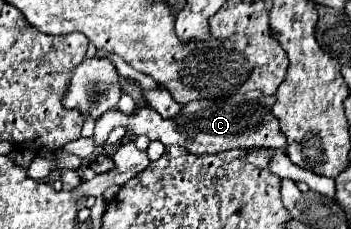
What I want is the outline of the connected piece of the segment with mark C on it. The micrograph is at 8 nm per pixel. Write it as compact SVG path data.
M249 91L241 97L241 101L229 99L199 99L191 101L181 107L181 113L175 119L163 119L157 111L149 107L137 109L133 115L123 115L121 111L107 111L101 119L95 121L95 145L103 145L107 135L123 125L133 135L147 135L151 141L161 141L165 147L169 145L181 145L187 147L193 155L203 153L221 153L229 149L253 149L253 147L275 147L287 153L287 139L279 129L279 121L271 113L271 107L275 103L275 97L263 95L261 91Z

